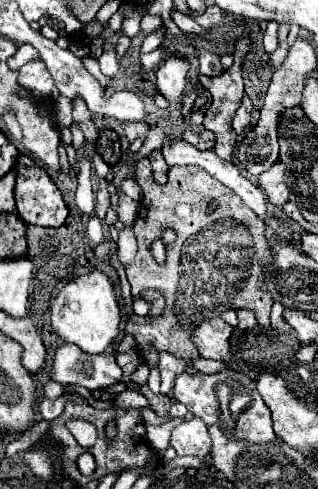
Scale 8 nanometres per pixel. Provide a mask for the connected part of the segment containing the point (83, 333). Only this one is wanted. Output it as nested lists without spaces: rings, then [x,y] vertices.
[[[100,271],[80,275],[70,283],[66,283],[52,305],[52,331],[64,343],[74,343],[84,353],[90,353],[90,355],[102,353],[114,341],[114,337],[120,331],[118,329],[120,321],[122,317],[120,317],[112,283]]]

